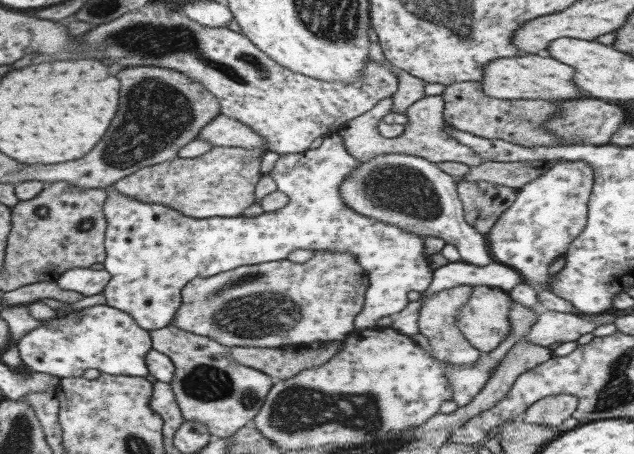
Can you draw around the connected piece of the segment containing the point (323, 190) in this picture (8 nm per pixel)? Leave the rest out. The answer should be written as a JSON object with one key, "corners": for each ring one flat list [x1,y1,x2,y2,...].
{"corners":[[337,133,324,135,322,143,315,149,301,153,279,154,273,168,268,172,275,181,277,190,284,193,289,201,277,211,261,212,257,217,207,217,197,219,185,217,181,213,149,202,137,201,123,193,115,191,115,185,105,187,103,217,106,221,104,233,105,257,102,262,104,270,109,273,103,297,108,307,127,313,129,318,145,332,161,329,170,325,175,310,181,306,181,288,199,277,211,277,216,273,229,271,243,265,267,264,269,261,285,260,287,254,295,249,325,250,329,252,349,252,357,258,368,275,368,286,364,293,364,305,354,318,353,326,367,333,376,328,381,317,392,317,408,304,407,293,422,293,431,283,434,269,429,267,429,256,423,253,423,236,385,224,377,219,363,216,341,200,339,185,355,171,358,160,346,151,341,136]]}

